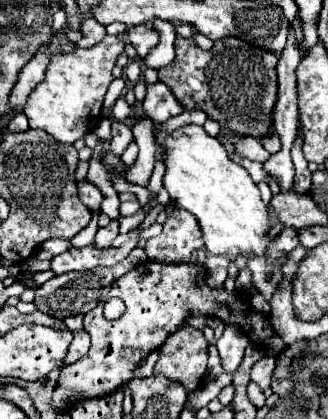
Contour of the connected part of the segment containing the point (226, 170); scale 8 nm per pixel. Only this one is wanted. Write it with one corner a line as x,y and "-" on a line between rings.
183,126
175,130
165,144
165,178
163,186
167,188
171,202
179,208
191,212
199,222
205,234
205,248
211,254
223,254
229,258
249,256
247,268
253,274
253,286
259,294
271,302
275,290
283,282
283,266
289,260
289,254
283,254
277,260
269,260
269,244
277,240
271,236
271,214
269,206
261,200
257,184
251,180
247,170
227,156
223,144
217,138
211,138
201,126

